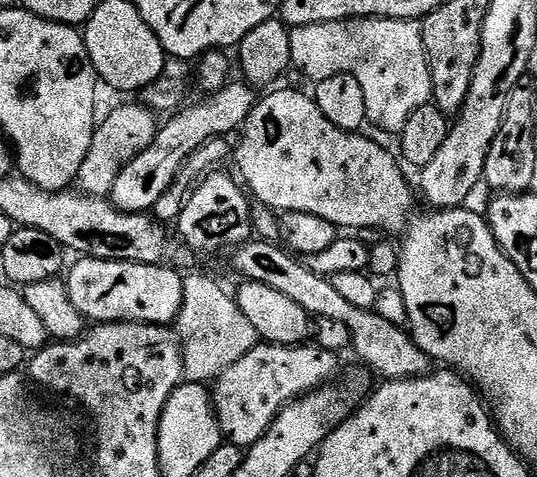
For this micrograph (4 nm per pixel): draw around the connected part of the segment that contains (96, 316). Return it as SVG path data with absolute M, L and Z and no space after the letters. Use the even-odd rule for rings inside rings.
M84 256L76 259L77 263L70 265L67 270L67 285L71 304L81 315L93 324L102 322L142 322L152 326L169 326L176 323L177 313L181 311L183 300L184 277L172 270L172 265L148 266L147 264L135 264L123 260L99 260Z

